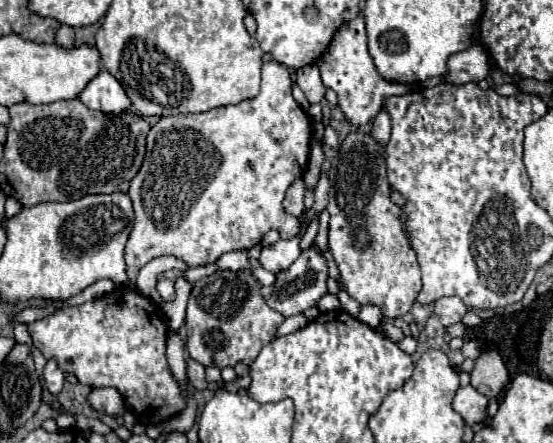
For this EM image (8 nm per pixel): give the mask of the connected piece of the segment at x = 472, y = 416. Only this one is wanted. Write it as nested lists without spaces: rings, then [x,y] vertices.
[[[473,386],[459,388],[453,398],[453,410],[463,416],[463,420],[473,426],[475,422],[483,422],[487,418],[487,398],[479,394]]]

